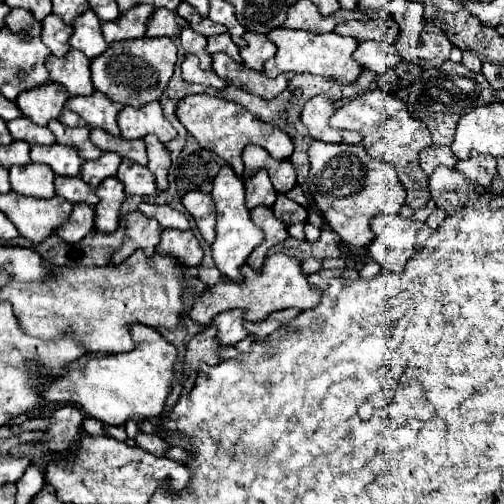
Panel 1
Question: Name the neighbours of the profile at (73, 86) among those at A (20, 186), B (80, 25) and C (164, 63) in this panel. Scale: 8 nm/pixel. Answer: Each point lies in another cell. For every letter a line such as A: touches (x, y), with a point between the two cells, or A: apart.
A: apart
B: touches (82, 53)
C: touches (90, 76)

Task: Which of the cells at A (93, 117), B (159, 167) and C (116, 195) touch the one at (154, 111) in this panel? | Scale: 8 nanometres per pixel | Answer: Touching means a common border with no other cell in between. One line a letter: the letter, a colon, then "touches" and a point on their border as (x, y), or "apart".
A: touches (117, 121)
B: touches (156, 137)
C: apart

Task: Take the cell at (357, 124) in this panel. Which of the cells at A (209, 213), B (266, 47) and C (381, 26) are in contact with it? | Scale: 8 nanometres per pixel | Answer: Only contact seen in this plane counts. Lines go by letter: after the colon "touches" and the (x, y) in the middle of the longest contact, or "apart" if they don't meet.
A: apart
B: apart
C: apart

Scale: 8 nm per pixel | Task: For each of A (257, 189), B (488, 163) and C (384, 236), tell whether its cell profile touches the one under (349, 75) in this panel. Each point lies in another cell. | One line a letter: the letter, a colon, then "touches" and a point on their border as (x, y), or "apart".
A: apart
B: apart
C: apart

